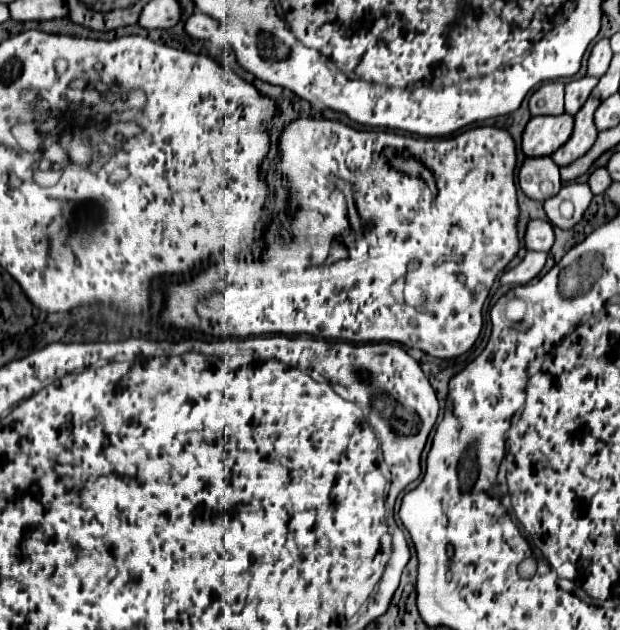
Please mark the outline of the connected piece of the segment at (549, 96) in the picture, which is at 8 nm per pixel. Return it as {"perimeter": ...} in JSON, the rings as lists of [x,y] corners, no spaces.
{"perimeter":[[[561,81],[543,83],[531,97],[529,97],[529,111],[531,115],[561,115],[563,113],[563,89]]]}

